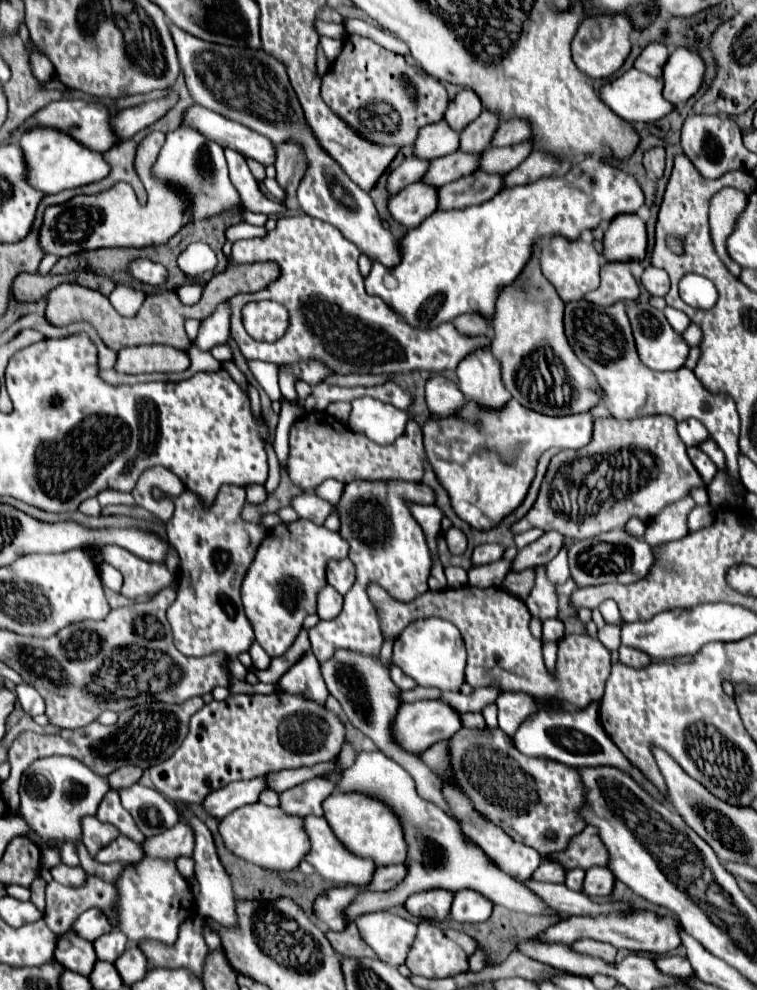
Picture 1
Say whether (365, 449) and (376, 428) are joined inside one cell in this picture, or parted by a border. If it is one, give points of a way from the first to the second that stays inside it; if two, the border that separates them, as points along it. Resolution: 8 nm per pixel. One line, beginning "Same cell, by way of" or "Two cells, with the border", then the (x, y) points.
Two cells, with the border (345, 423), (352, 432), (362, 433), (376, 444), (388, 445), (393, 444), (405, 432), (410, 416)

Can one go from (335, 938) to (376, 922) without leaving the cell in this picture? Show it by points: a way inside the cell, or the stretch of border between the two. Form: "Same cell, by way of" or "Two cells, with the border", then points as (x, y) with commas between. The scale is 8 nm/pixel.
Two cells, with the border (354, 921), (362, 940), (374, 950), (378, 955), (378, 959)

